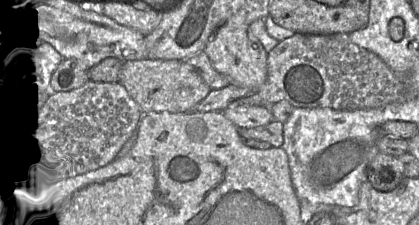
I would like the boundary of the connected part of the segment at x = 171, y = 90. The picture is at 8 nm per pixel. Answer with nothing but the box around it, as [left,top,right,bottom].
[119,60,211,115]

